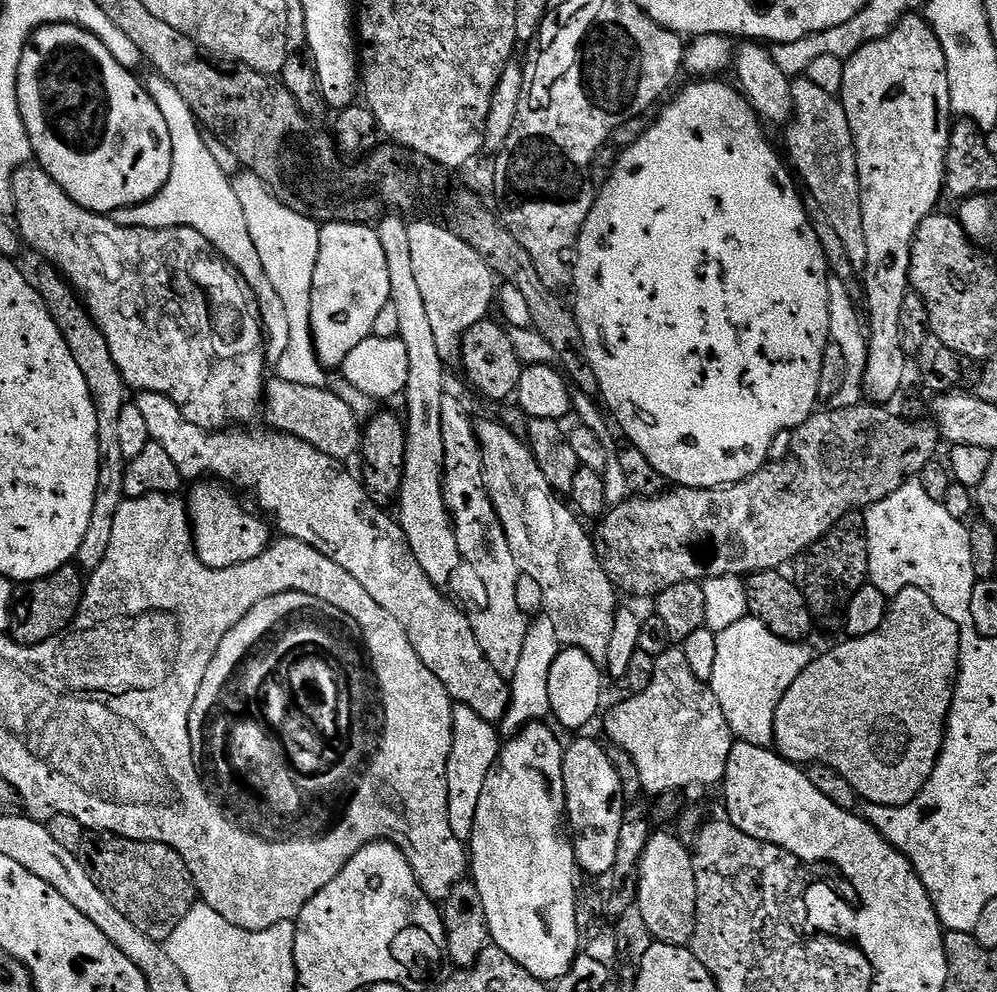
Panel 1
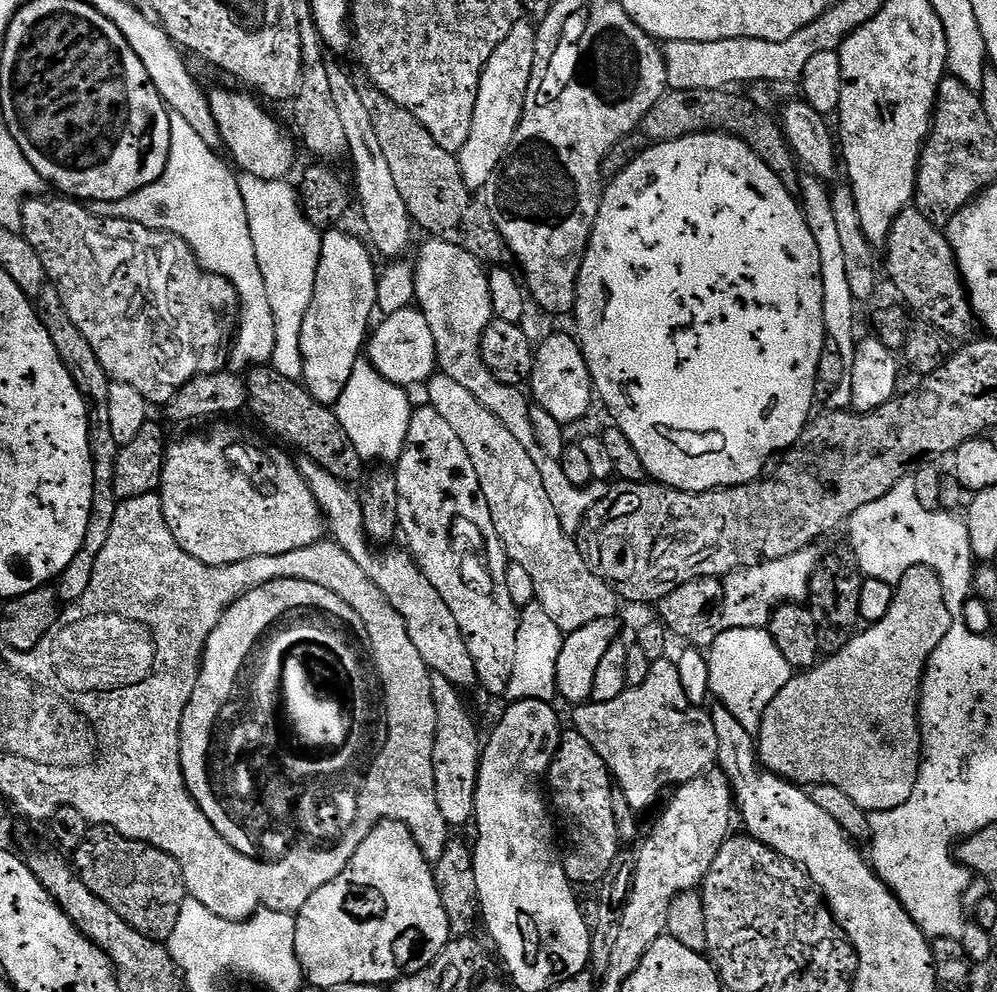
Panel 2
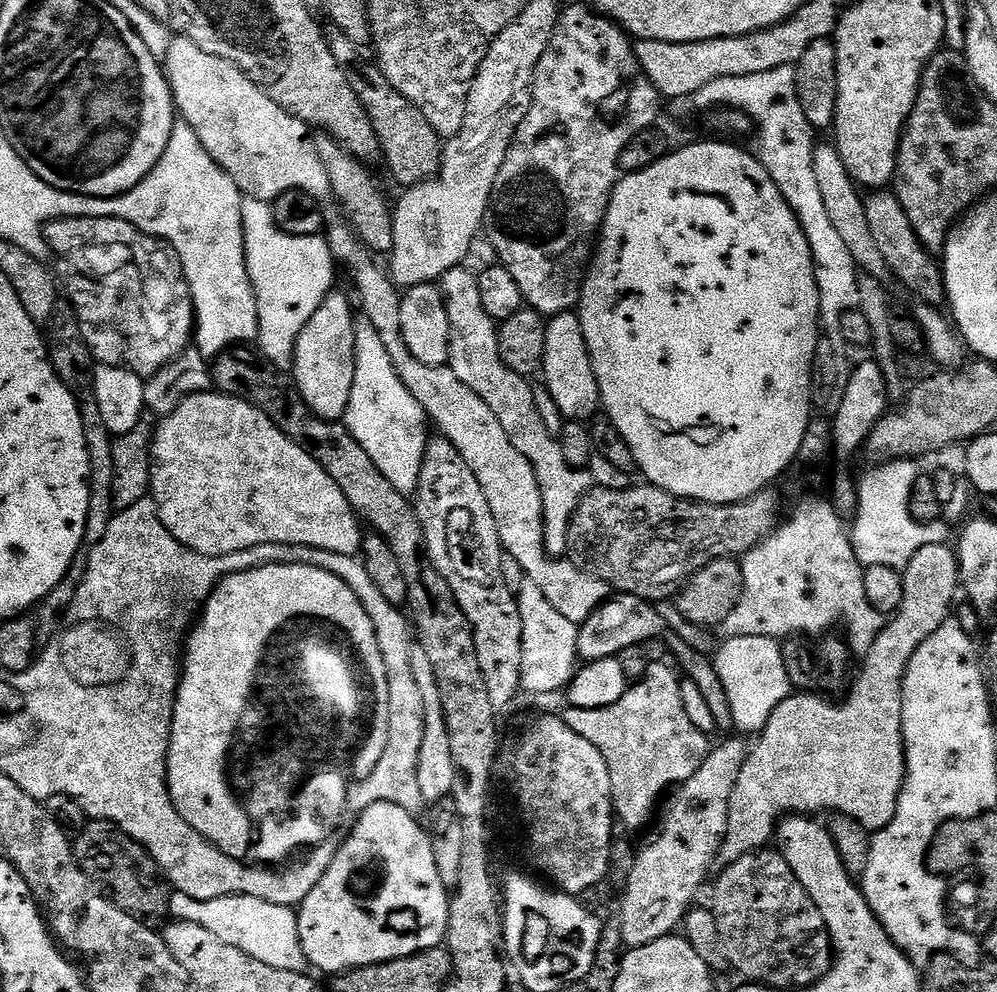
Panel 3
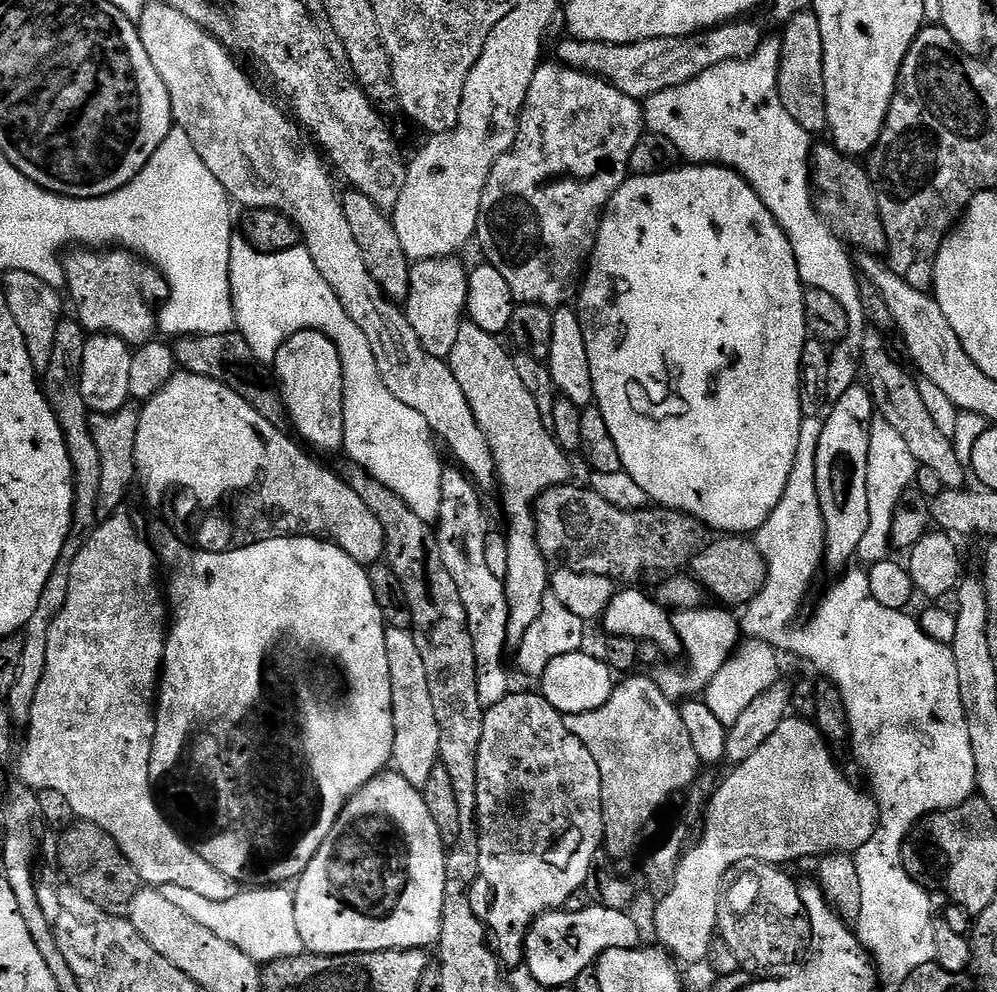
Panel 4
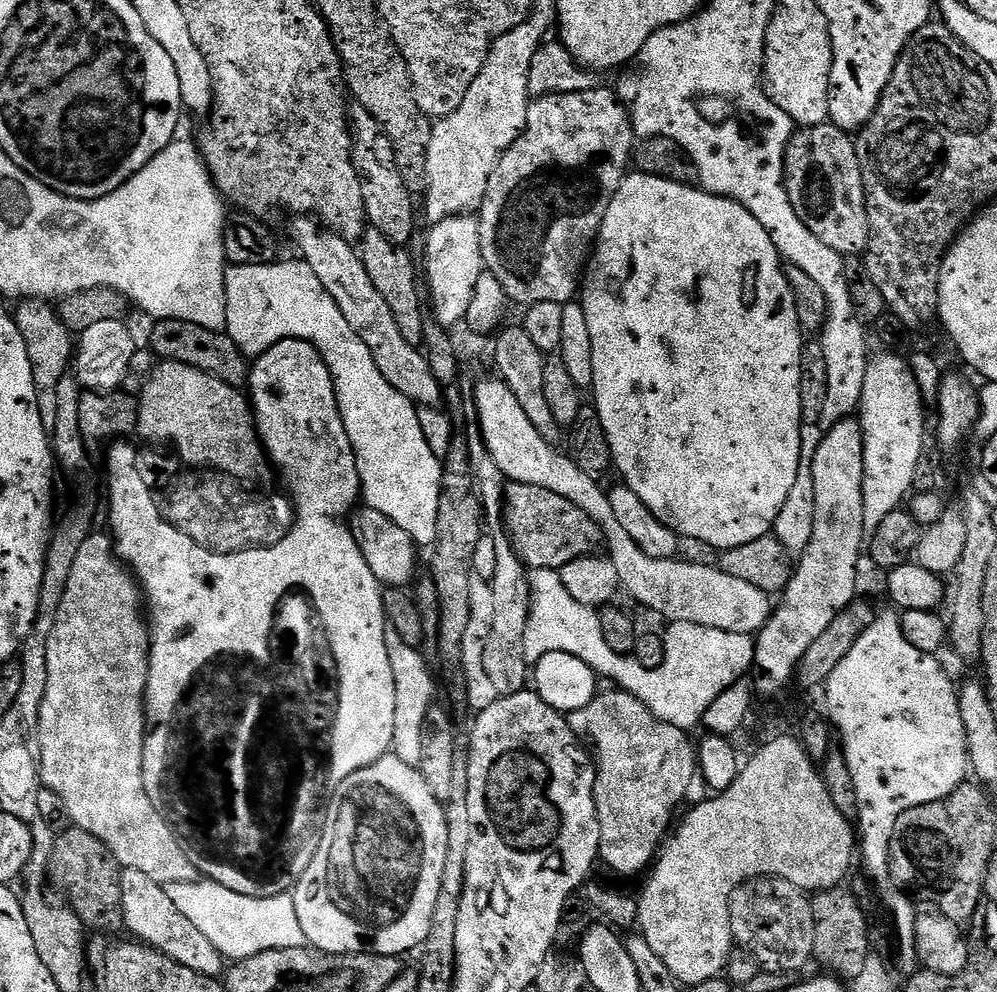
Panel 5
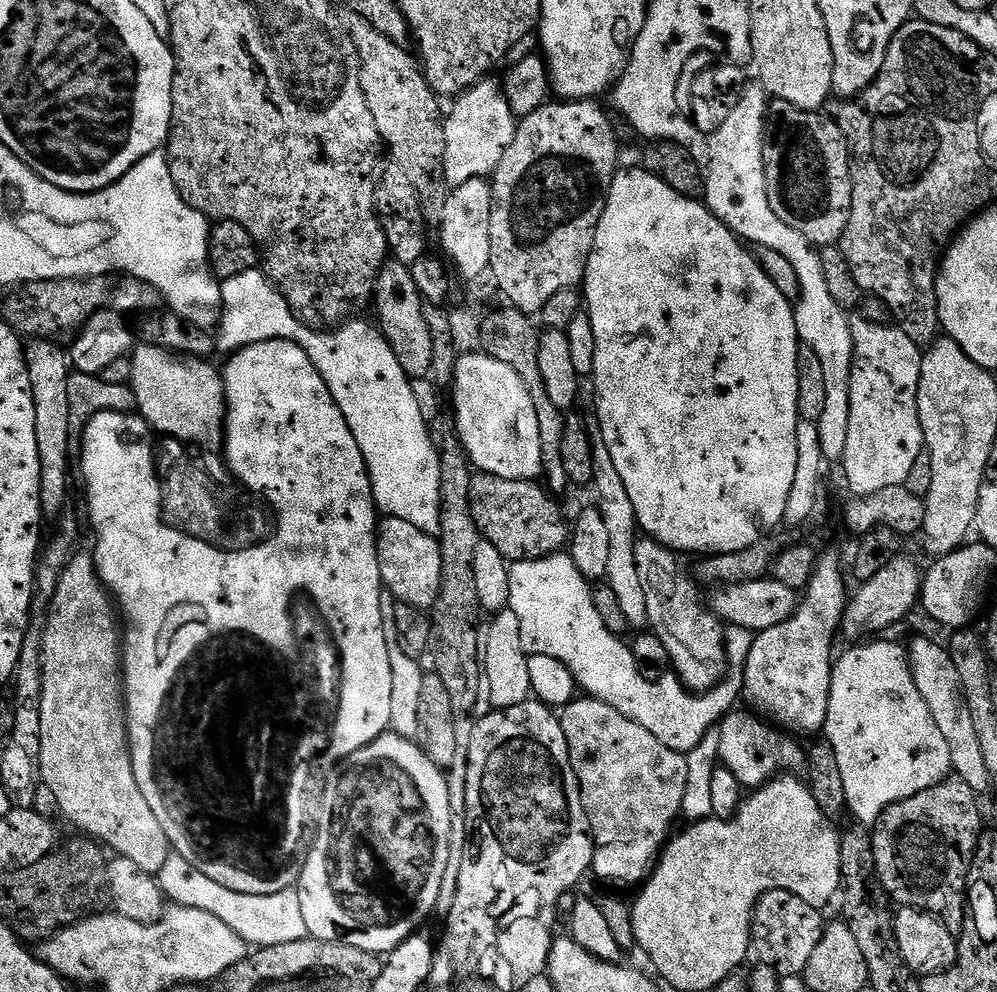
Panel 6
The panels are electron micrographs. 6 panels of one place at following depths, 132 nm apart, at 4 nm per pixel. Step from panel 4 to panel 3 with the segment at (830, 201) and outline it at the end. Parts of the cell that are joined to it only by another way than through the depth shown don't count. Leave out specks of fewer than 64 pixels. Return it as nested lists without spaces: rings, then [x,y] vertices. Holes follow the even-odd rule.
[[[876,190],[872,196],[863,201],[864,213],[870,224],[870,234],[874,236],[874,246],[878,246],[878,254],[882,254],[884,265],[889,273],[897,276],[914,295],[928,306],[940,306],[945,303],[942,268],[932,261],[933,253],[921,244],[916,232],[910,226],[902,206],[896,201],[895,195],[884,190]]]

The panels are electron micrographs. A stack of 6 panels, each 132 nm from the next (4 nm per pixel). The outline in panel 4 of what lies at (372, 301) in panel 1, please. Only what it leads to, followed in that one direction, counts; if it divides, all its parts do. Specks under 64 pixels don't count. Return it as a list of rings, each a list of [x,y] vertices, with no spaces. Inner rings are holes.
[[[299,332],[276,352],[275,368],[274,376],[286,416],[292,419],[296,427],[295,435],[309,449],[339,453],[344,447],[346,431],[346,365],[338,354],[338,346],[334,346],[334,342],[321,332]]]

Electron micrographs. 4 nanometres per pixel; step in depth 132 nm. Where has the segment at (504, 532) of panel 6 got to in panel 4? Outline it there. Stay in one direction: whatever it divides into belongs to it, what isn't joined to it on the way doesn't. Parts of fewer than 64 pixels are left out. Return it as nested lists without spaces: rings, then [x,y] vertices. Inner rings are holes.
[[[575,482],[560,485],[558,488],[548,488],[535,501],[536,532],[540,538],[540,548],[545,556],[555,558],[561,556],[567,567],[573,572],[585,572],[595,576],[605,576],[614,582],[636,582],[639,576],[648,576],[651,572],[660,574],[676,574],[687,569],[692,563],[692,557],[701,551],[700,532],[702,525],[693,516],[684,512],[676,512],[672,508],[649,506],[646,508],[619,508],[610,506],[602,494],[593,492],[591,487],[579,488]]]

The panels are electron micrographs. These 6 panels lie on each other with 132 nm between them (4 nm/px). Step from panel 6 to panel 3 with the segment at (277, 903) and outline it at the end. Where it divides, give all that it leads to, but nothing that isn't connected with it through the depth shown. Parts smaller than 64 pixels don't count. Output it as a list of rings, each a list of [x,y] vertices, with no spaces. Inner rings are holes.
[[[173,891],[168,901],[168,912],[175,919],[194,922],[210,930],[210,934],[222,938],[222,942],[238,946],[238,950],[242,950],[250,958],[258,958],[258,962],[266,962],[266,966],[291,972],[305,971],[306,961],[298,934],[298,915],[293,909],[274,906],[274,902],[262,902],[262,898],[249,896],[195,900],[186,894]]]

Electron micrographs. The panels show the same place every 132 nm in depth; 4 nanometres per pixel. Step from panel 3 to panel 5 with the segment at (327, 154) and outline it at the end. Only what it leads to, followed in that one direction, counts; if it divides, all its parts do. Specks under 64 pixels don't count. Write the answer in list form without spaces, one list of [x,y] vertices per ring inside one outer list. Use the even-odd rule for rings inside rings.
[[[375,230],[365,231],[359,241],[358,251],[361,262],[366,266],[366,274],[370,274],[370,282],[374,282],[378,294],[386,298],[386,306],[390,306],[390,314],[394,314],[394,322],[398,322],[398,334],[402,334],[408,344],[423,345],[426,308],[425,305],[424,308],[420,305],[422,288],[421,285],[420,288],[416,285],[418,268],[411,251],[407,247],[390,242],[390,238]]]

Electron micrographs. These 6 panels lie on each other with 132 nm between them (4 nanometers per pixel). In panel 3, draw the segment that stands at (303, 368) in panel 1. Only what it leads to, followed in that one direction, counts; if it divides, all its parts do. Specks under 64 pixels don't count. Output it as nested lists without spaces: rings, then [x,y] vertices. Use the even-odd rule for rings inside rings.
[[[241,199],[241,226],[244,232],[244,264],[248,267],[248,281],[252,284],[252,297],[256,299],[256,321],[258,322],[259,355],[269,365],[285,363],[284,340],[295,342],[300,331],[310,322],[310,318],[322,306],[328,293],[333,291],[332,279],[336,276],[337,261],[328,249],[328,241],[323,235],[291,236],[276,226],[272,206],[266,200]]]

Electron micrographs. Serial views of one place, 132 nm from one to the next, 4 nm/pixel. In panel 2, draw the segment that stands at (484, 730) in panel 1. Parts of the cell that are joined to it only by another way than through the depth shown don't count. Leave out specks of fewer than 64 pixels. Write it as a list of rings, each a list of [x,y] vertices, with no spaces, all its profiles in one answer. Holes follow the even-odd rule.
[[[432,674],[431,697],[434,698],[437,727],[433,748],[433,768],[435,776],[435,798],[442,816],[449,827],[456,828],[468,823],[475,815],[475,795],[479,772],[482,736],[470,716],[461,696],[461,691],[449,679]]]

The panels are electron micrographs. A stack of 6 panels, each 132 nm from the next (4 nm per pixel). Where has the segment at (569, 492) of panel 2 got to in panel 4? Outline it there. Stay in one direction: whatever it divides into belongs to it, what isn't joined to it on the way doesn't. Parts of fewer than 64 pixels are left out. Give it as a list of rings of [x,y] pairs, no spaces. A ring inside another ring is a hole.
[[[465,322],[458,330],[450,367],[474,410],[474,418],[478,418],[478,426],[482,426],[490,442],[499,479],[504,479],[504,516],[508,519],[509,548],[509,566],[503,577],[508,598],[507,643],[518,646],[524,640],[526,630],[530,630],[542,614],[544,602],[550,596],[550,560],[540,548],[534,501],[548,488],[569,483],[572,468],[564,449],[546,427],[538,402],[534,402],[534,394],[530,394],[522,378],[518,378],[515,359],[511,355],[508,357],[500,342],[481,327]]]

